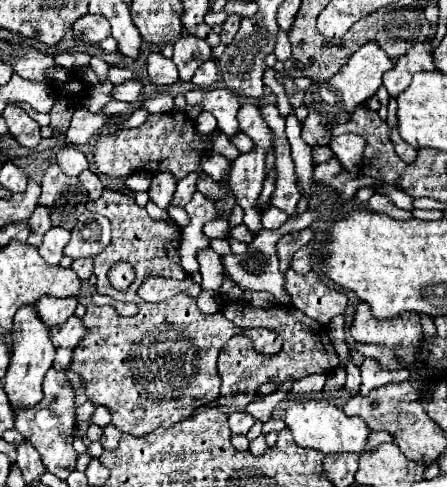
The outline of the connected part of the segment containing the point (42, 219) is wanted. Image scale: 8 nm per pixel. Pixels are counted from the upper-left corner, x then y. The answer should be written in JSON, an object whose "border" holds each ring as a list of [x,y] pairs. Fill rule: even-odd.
{"border":[[[36,208],[36,210],[32,212],[30,220],[28,220],[28,226],[30,226],[32,232],[36,232],[36,234],[46,234],[46,232],[52,228],[52,224],[50,224],[50,220],[48,220],[48,210],[46,210],[46,208]]]}

